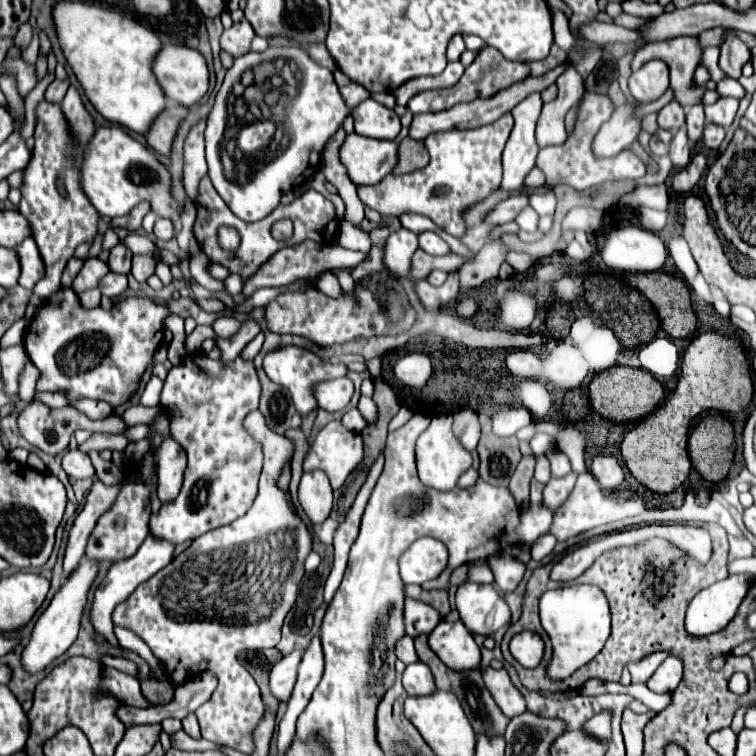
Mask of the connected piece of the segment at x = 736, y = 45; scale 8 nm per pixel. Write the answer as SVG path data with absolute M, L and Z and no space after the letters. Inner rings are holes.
M730 35L724 43L722 43L722 53L720 53L720 69L730 77L730 79L738 79L742 75L742 67L744 63L750 61L750 49L736 39L734 35Z

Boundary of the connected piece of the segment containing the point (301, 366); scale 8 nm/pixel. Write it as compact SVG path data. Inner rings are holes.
M282 347L274 353L268 353L264 357L264 371L268 375L268 379L276 385L282 385L290 391L292 395L292 401L294 401L294 407L300 415L308 415L310 411L316 411L318 405L312 397L312 385L316 381L320 381L320 377L342 377L346 375L346 367L344 365L332 365L332 363L326 363L322 361L320 357L316 357L314 353L310 353L308 349L300 349L300 347Z

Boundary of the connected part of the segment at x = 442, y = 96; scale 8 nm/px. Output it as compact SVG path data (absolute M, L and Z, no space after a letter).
M484 47L478 51L476 61L464 71L462 79L446 89L438 89L438 91L422 91L418 95L414 95L408 103L412 113L436 113L436 111L446 111L452 109L458 103L468 103L474 99L488 99L494 97L496 93L500 93L502 89L508 89L510 85L524 81L526 77L530 77L530 67L528 63L522 61L508 61L504 59L504 55L500 55L500 51L492 49L492 47Z

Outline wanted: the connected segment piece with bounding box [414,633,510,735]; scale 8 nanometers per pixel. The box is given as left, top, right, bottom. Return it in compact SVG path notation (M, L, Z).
M424 633L424 635L418 635L414 643L416 643L416 655L418 655L418 659L420 659L422 663L426 663L426 665L432 669L432 675L434 675L436 687L438 687L438 689L452 691L452 693L458 697L458 701L460 701L462 709L466 711L466 715L468 715L468 719L470 719L470 723L472 723L474 731L476 731L476 733L486 731L488 735L504 733L504 729L506 729L506 725L508 725L508 721L510 721L510 719L500 711L500 707L498 707L498 705L496 705L496 701L492 699L492 695L490 695L488 687L484 687L482 671L480 671L480 669L452 671L450 667L444 667L444 663L440 661L440 657L438 657L430 647L428 647L428 635L426 635L426 633Z

